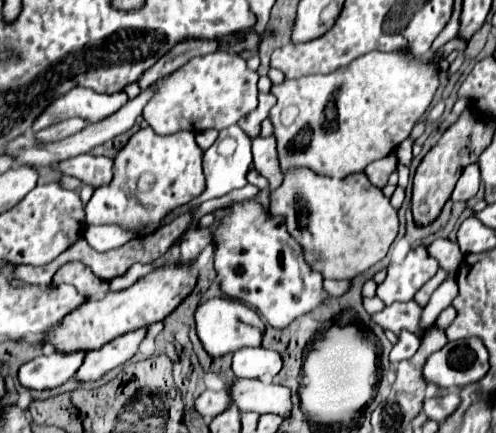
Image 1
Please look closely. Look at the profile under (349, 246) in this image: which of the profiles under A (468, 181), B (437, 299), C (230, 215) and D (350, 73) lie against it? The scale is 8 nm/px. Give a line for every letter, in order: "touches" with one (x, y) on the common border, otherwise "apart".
A: apart
B: apart
C: touches (301, 249)
D: touches (309, 169)

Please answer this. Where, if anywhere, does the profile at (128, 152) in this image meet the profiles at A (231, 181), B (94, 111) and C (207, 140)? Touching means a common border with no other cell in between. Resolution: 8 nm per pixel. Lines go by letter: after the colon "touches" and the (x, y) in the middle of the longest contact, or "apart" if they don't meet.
A: touches (195, 197)
B: apart
C: touches (197, 143)

